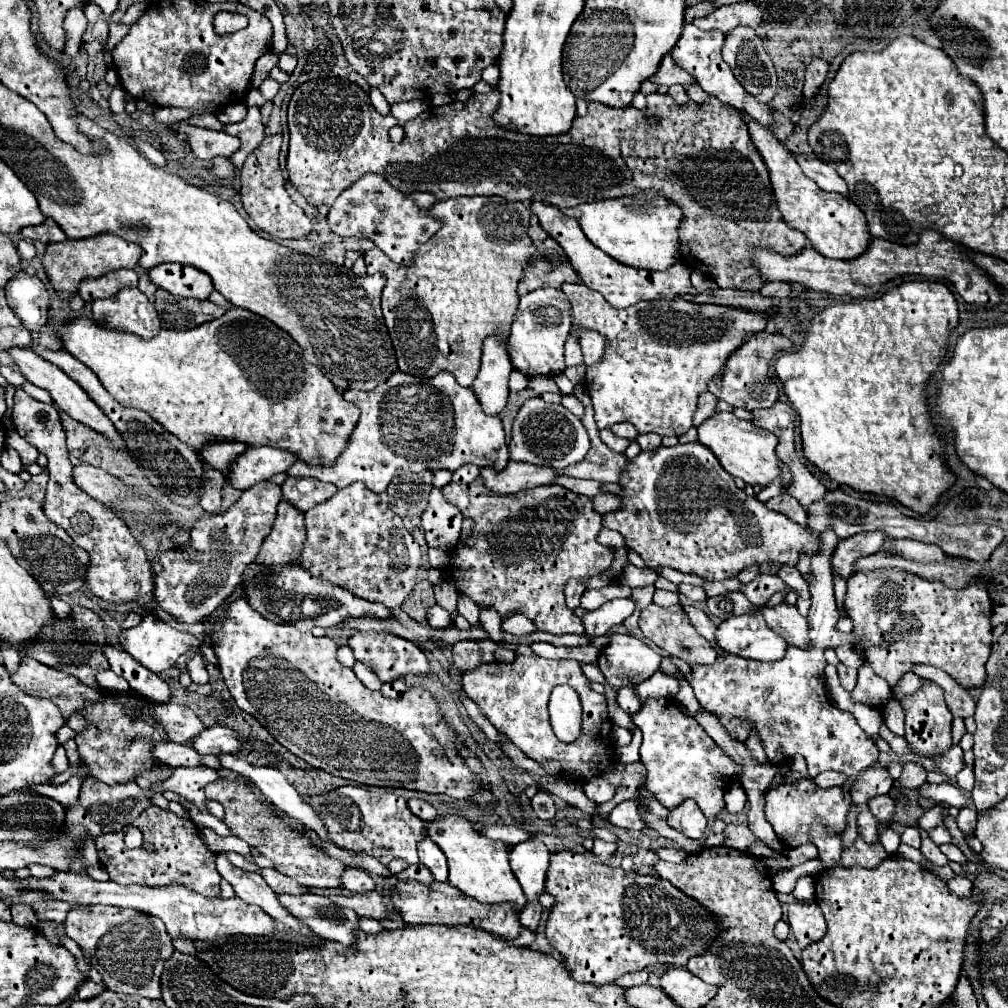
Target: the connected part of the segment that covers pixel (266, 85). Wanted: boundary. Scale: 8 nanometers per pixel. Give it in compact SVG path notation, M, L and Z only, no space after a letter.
M267 78L267 80L263 80L263 84L259 86L259 92L263 94L263 98L265 98L267 102L271 102L271 100L275 98L275 94L279 92L279 82Z

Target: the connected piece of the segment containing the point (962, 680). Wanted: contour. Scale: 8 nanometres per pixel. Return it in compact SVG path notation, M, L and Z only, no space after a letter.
M883 568L883 570L873 570L873 572L855 572L855 576L847 578L847 596L845 596L845 610L847 610L847 616L853 620L855 628L853 632L855 634L865 634L869 638L867 644L863 646L855 646L857 652L863 656L863 660L867 660L871 664L871 668L875 670L875 674L883 676L891 686L895 686L899 682L899 678L911 670L913 664L921 662L921 664L931 664L931 666L937 666L937 668L943 668L949 676L953 676L963 688L975 688L975 686L981 686L983 680L985 680L985 662L989 658L989 650L991 650L991 614L993 614L993 602L989 598L989 592L985 590L985 586L977 584L977 580L971 580L965 588L957 588L957 590L951 590L947 588L941 580L927 580L927 578L921 578L921 576L915 576L911 572L905 572L905 570L899 570L899 568Z

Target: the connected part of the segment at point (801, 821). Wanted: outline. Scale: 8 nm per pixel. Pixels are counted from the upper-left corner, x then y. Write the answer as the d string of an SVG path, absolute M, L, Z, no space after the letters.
M811 778L805 780L797 780L791 784L781 784L775 786L767 792L765 796L765 816L769 820L769 824L773 826L775 834L779 836L779 840L787 846L787 848L795 848L799 844L809 842L807 836L807 826L813 822L813 818L821 816L825 820L825 824L833 830L833 832L843 832L845 828L845 820L847 820L847 810L849 810L849 796L843 788L835 786L835 788L819 788Z

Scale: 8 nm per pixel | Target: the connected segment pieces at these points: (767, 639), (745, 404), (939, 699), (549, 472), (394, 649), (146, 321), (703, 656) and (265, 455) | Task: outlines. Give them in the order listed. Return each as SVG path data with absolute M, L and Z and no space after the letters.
M761 612L727 618L717 628L717 642L723 650L751 660L781 660L787 652L787 642L767 628Z
M759 332L759 334L749 336L745 340L745 344L731 354L729 366L725 366L721 382L717 380L717 384L709 384L709 392L715 394L719 400L729 402L735 408L745 408L751 412L757 408L769 408L771 404L777 402L777 396L779 396L779 382L773 380L773 384L771 384L769 362L773 360L773 356L779 350L785 350L789 346L791 346L791 342L781 334Z
M923 678L921 688L913 696L905 696L901 700L901 708L905 712L905 740L911 748L919 754L941 754L951 746L951 720L953 714L949 712L943 690L937 682Z
M509 462L503 472L495 472L493 468L483 468L481 478L489 490L497 494L513 494L519 490L553 484L553 468L523 464L523 462Z
M357 632L347 640L347 644L353 648L355 658L359 662L365 662L377 670L383 682L389 682L389 680L395 680L407 674L427 674L431 670L429 660L425 658L419 646L415 646L411 640L405 640L389 632L363 632L363 634Z
M123 288L113 298L93 302L93 320L99 326L135 332L141 338L153 338L161 330L153 304L139 288Z
M649 604L647 608L641 610L639 628L645 634L645 638L649 638L653 644L661 646L671 656L677 656L677 658L685 660L691 666L693 664L713 664L717 660L715 650L711 648L711 644L703 636L697 634L697 630L689 622L689 616L687 616L687 612L683 610L681 604L675 604L675 606L669 606L669 608L661 608L657 604Z
M255 446L235 460L231 466L229 484L239 490L247 490L263 480L269 480L273 474L287 472L291 464L295 464L297 456L287 450L277 450L273 446Z

